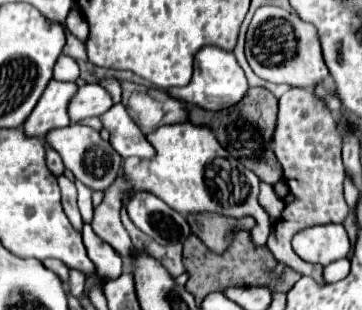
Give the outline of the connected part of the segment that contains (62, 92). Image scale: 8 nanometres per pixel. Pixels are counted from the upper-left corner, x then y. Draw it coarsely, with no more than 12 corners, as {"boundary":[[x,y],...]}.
{"boundary":[[50,82],[34,114],[22,124],[26,136],[44,138],[68,126],[66,106],[78,86]]}

